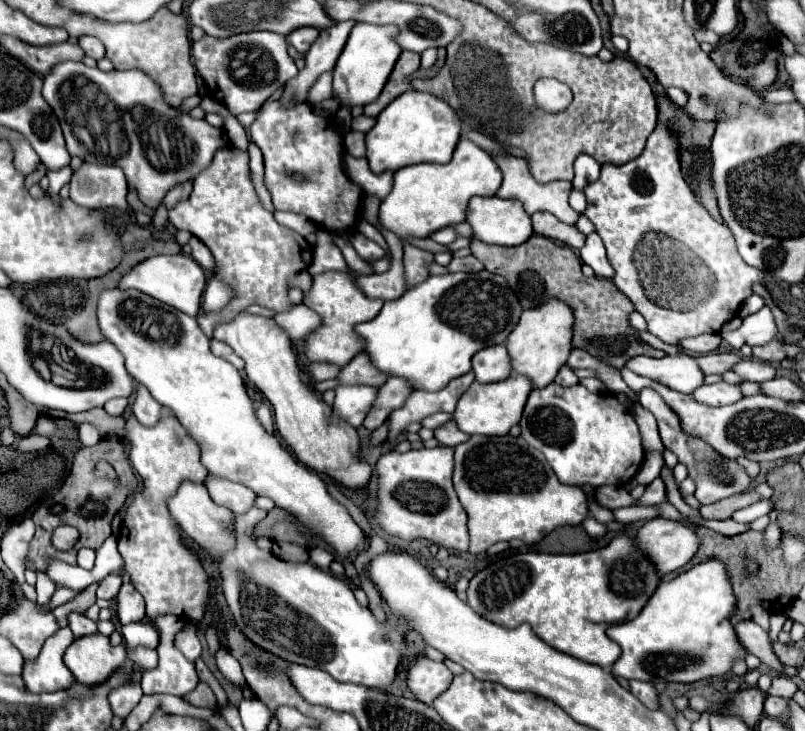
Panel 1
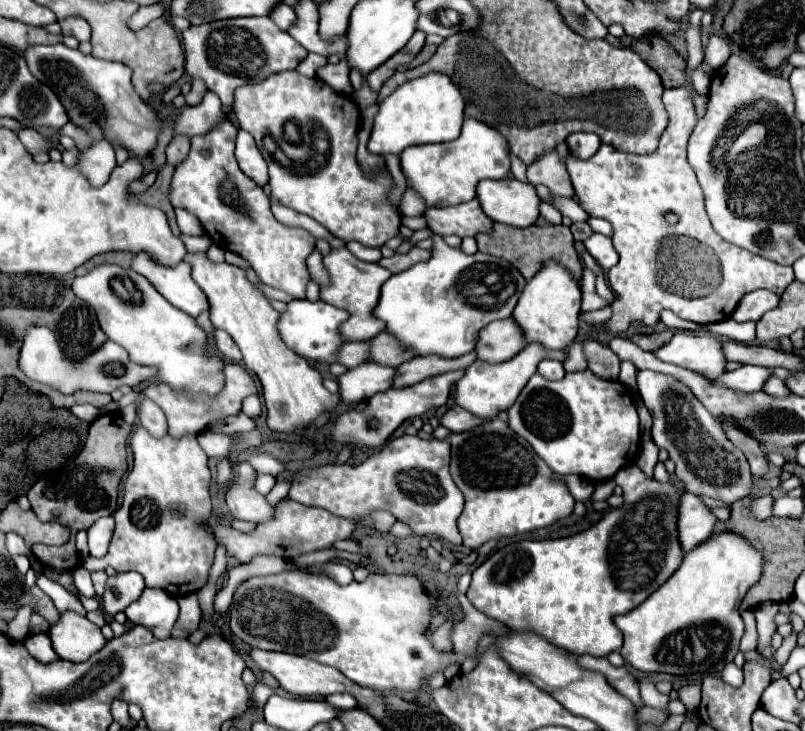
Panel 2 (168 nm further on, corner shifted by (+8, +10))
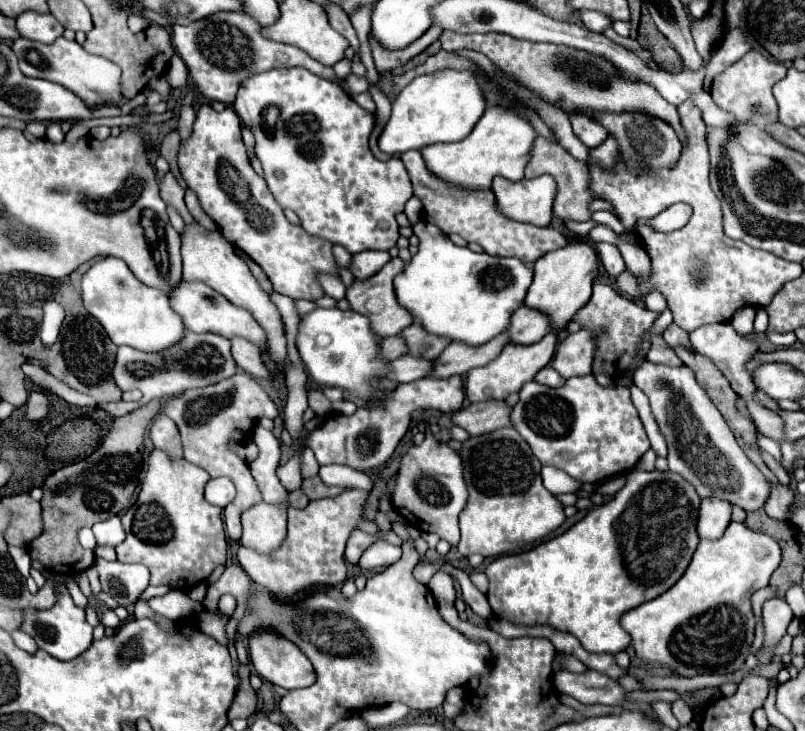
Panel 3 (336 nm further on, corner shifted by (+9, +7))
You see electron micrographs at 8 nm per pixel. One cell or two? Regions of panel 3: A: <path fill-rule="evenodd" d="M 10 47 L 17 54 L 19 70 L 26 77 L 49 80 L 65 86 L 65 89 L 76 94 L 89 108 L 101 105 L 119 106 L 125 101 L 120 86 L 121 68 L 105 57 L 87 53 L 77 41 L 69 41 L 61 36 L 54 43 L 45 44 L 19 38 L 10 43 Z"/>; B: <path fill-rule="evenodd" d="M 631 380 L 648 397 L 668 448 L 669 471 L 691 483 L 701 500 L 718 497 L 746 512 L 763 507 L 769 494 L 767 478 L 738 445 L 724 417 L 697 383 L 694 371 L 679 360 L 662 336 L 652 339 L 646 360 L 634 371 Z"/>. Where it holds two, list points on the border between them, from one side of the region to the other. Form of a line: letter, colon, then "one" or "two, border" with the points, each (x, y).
A: one
B: two, border (646, 360), (649, 359), (671, 366), (684, 364)

